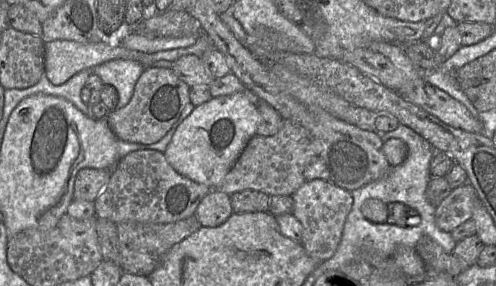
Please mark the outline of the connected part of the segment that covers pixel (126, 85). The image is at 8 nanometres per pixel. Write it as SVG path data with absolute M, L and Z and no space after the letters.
M114 59L95 66L93 73L101 78L103 84L109 84L116 88L119 95L118 105L126 105L144 70L144 66L139 61Z

